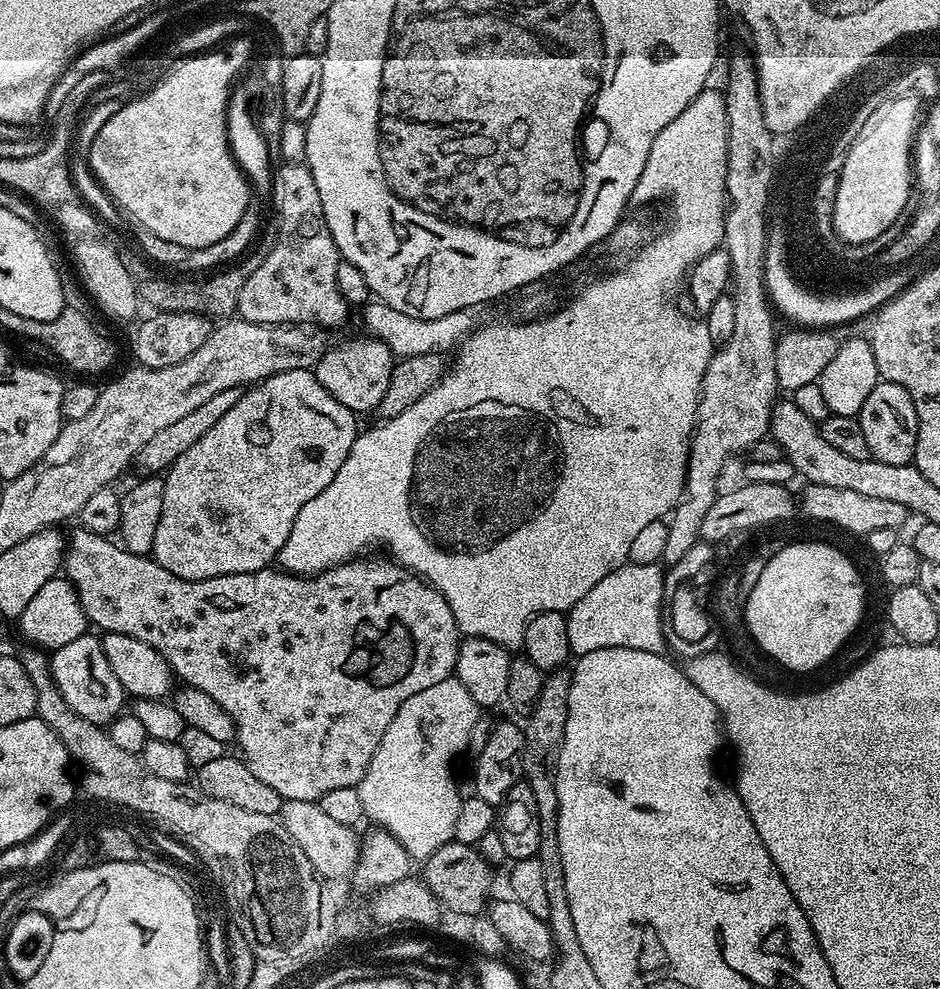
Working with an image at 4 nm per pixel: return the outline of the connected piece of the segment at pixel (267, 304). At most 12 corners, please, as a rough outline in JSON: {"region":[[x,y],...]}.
{"region":[[274,238],[236,307],[255,324],[346,323],[341,258],[322,238]]}

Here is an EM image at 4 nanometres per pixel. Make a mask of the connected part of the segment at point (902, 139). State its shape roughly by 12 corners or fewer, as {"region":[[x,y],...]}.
{"region":[[885,98],[846,156],[833,230],[871,245],[914,192],[922,106]]}

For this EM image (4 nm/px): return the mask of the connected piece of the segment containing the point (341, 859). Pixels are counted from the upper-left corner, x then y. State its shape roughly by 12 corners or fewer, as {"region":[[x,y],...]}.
{"region":[[285,800],[278,818],[314,870],[348,878],[360,861],[355,827],[315,800]]}

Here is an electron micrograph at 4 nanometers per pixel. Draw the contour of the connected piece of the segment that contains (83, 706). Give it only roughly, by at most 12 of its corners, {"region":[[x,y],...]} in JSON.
{"region":[[101,637],[55,649],[50,667],[66,706],[107,726],[126,693]]}

